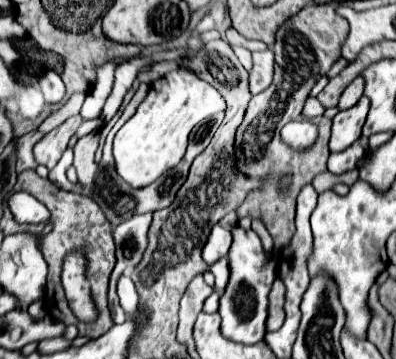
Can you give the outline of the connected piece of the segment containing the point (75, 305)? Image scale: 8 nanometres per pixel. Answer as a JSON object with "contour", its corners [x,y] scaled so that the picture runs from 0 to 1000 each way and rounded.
{"contour":[[[197,699],[172,710],[157,744],[157,788],[167,805],[167,827],[177,838],[177,861],[202,894],[242,889],[237,838],[227,827],[227,799],[212,772],[217,760],[217,721]]]}

